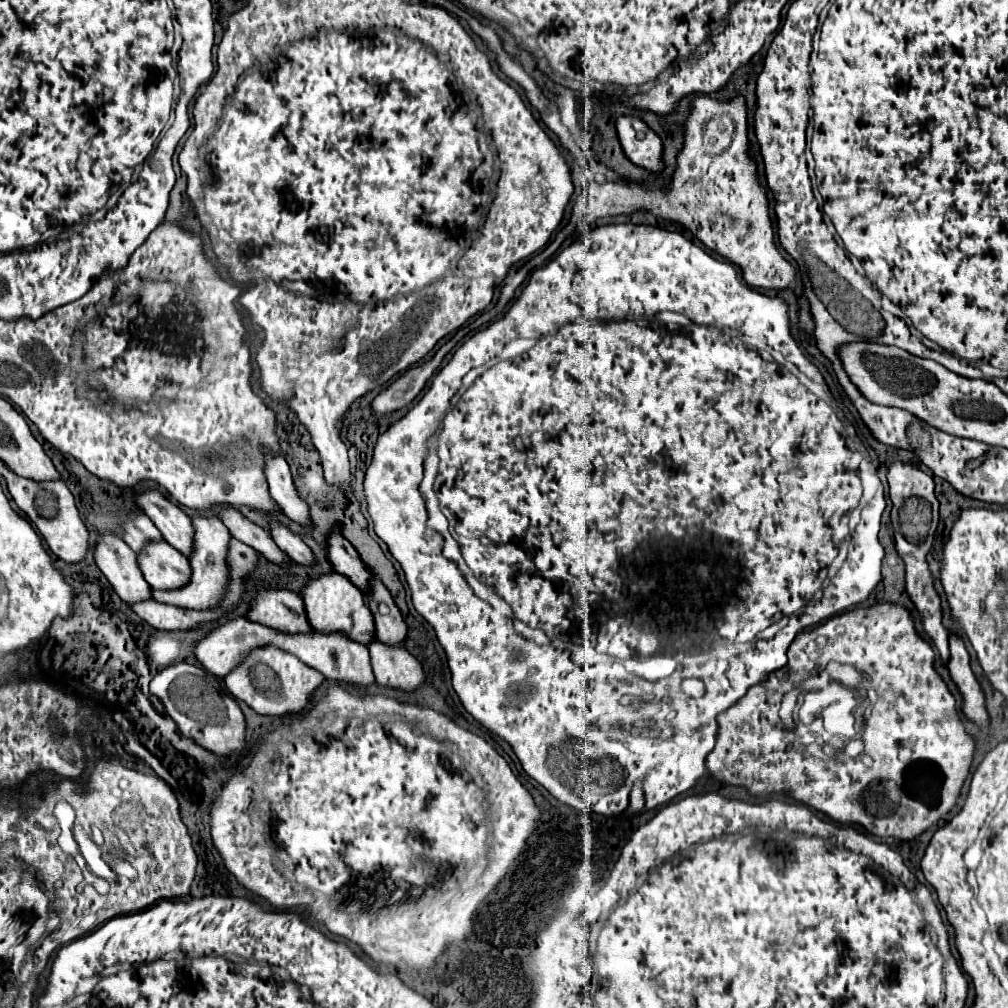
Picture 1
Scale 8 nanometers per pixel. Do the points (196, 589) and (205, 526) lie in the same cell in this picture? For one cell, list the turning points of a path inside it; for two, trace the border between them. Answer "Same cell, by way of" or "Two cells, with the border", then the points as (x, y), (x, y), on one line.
Same cell, by way of (218, 568)

